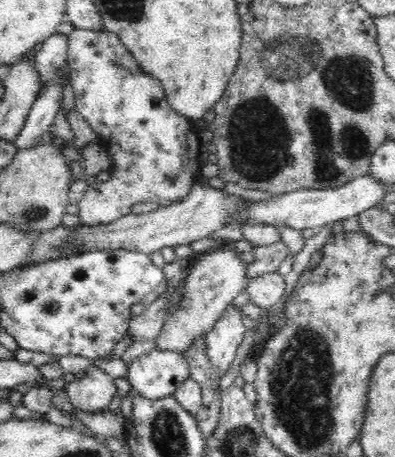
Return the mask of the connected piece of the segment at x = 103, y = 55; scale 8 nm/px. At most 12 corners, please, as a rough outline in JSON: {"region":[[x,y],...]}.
{"region":[[75,28],[75,108],[113,160],[82,225],[184,199],[206,137],[119,36]]}

